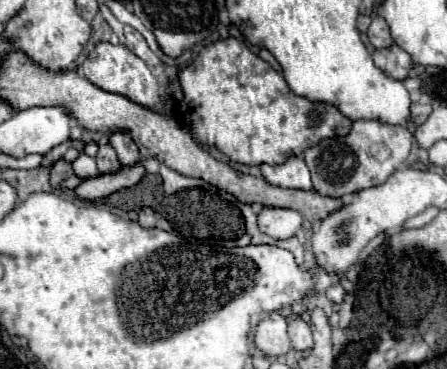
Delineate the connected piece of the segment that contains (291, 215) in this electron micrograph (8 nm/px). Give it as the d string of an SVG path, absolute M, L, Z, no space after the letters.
M264 207L258 215L258 227L262 233L274 237L274 239L290 239L294 237L302 227L302 215L292 209L276 209L276 207Z

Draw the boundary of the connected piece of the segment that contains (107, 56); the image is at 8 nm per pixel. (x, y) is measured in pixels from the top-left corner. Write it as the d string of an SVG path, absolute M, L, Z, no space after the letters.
M98 43L94 47L94 51L84 59L82 75L88 77L100 89L106 89L110 93L126 93L126 97L130 97L132 101L138 101L140 105L146 105L150 109L154 109L156 101L160 101L160 85L158 85L156 77L150 73L146 63L124 45Z

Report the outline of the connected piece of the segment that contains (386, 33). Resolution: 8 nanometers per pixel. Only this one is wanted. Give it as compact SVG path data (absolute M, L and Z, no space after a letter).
M372 17L372 23L366 31L370 43L376 47L376 49L384 49L384 47L390 47L392 45L392 37L390 37L390 29L386 25L386 21L382 17Z

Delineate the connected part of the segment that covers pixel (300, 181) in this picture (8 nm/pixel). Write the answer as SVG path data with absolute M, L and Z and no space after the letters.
M288 157L280 165L260 165L264 179L282 189L312 189L310 171L302 157Z

